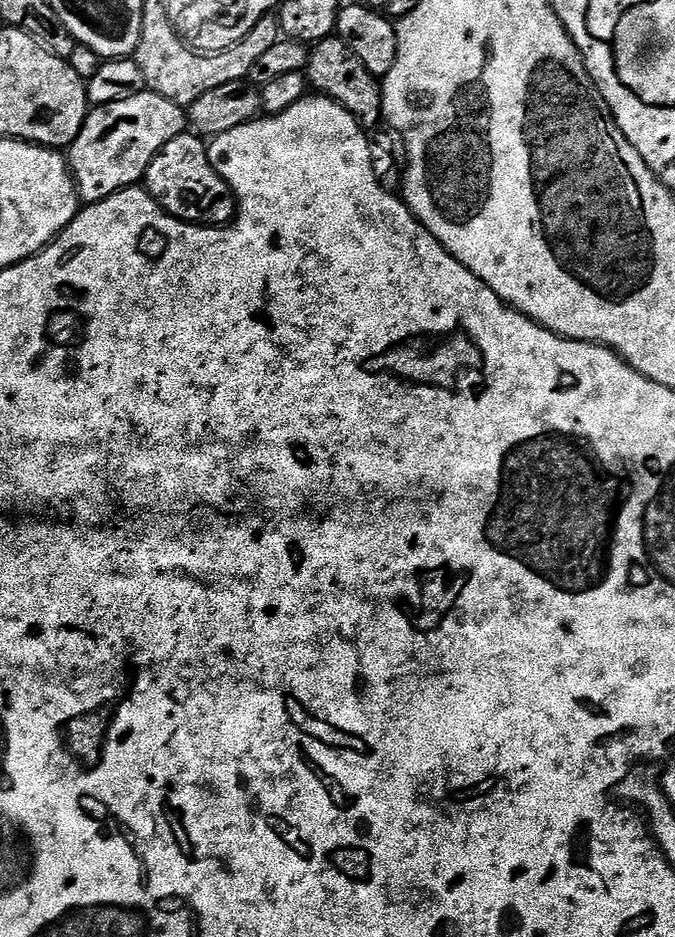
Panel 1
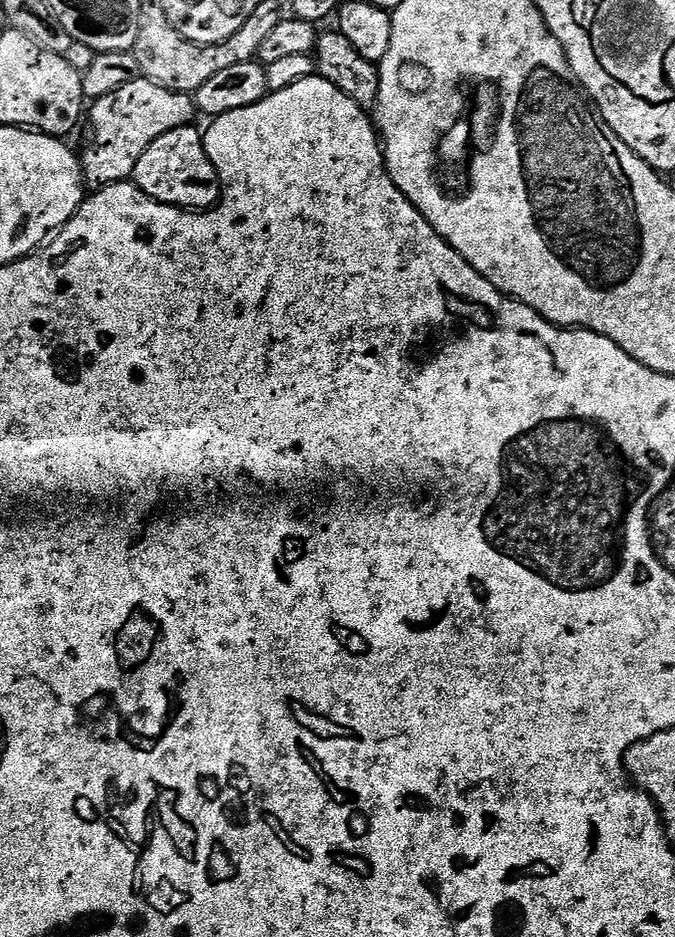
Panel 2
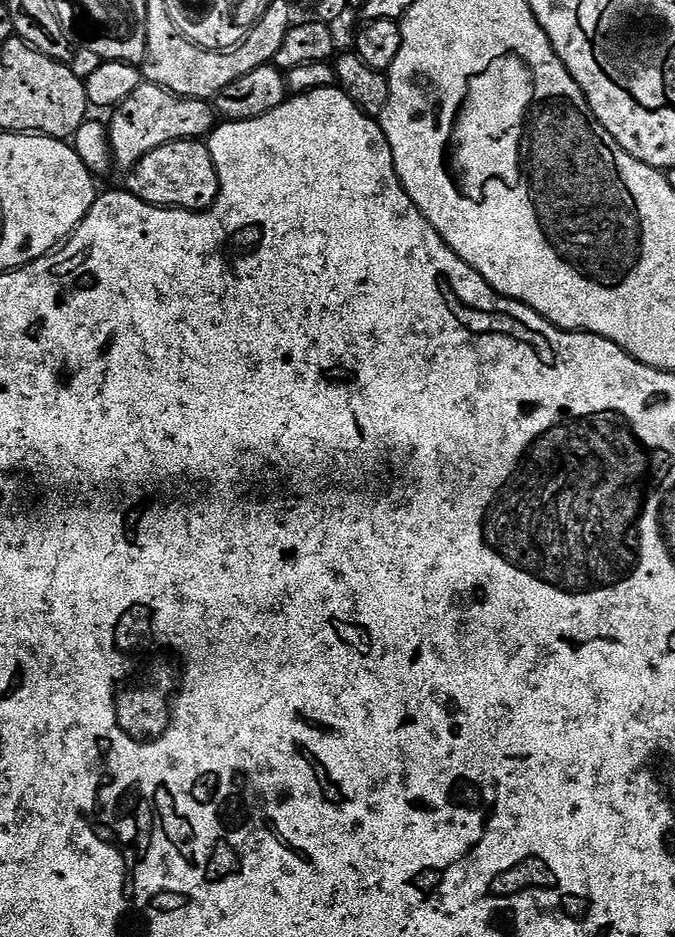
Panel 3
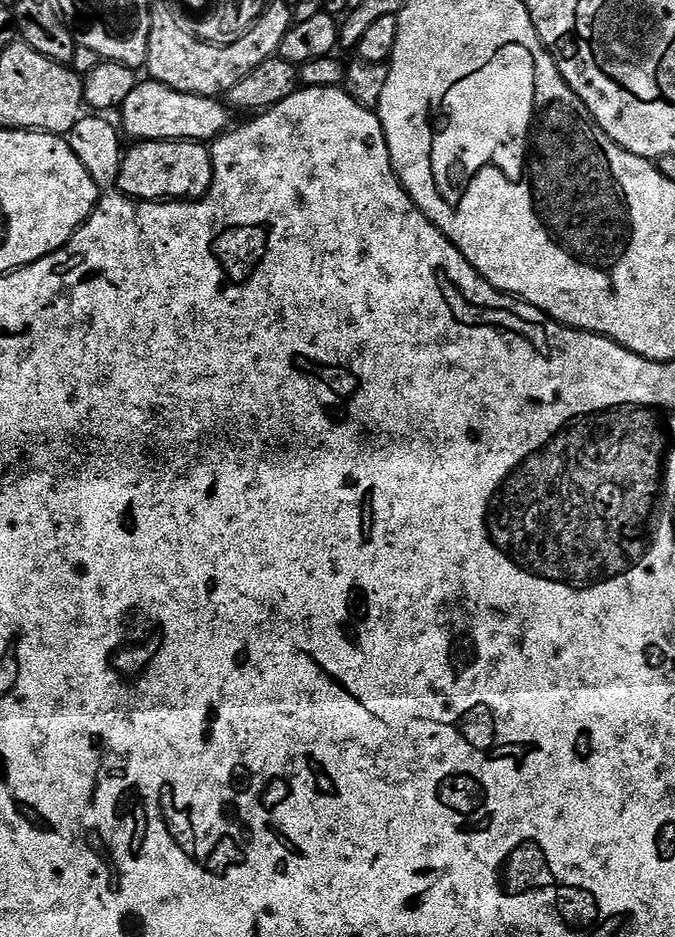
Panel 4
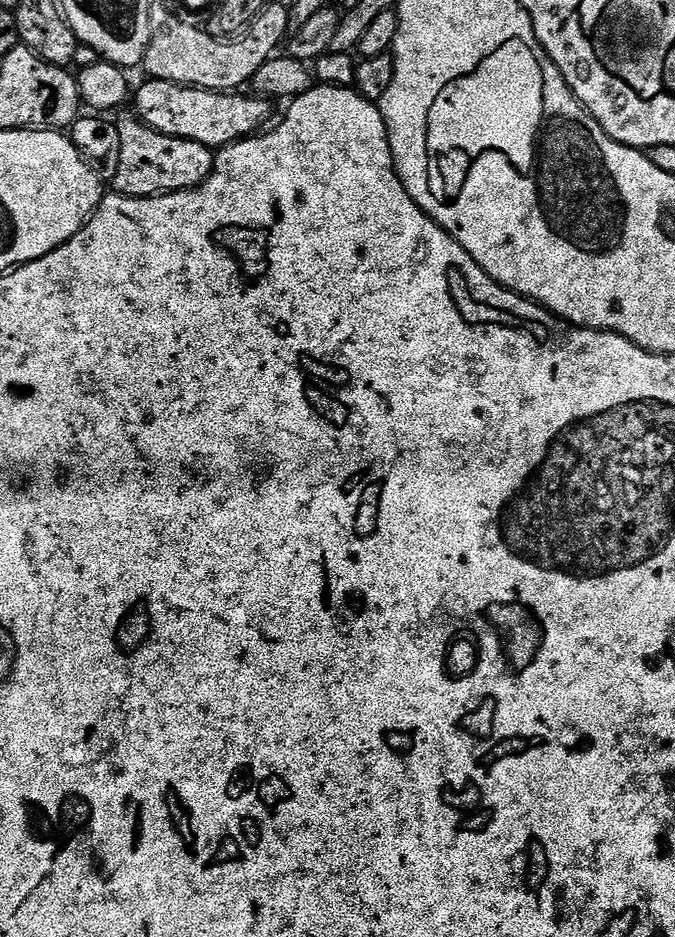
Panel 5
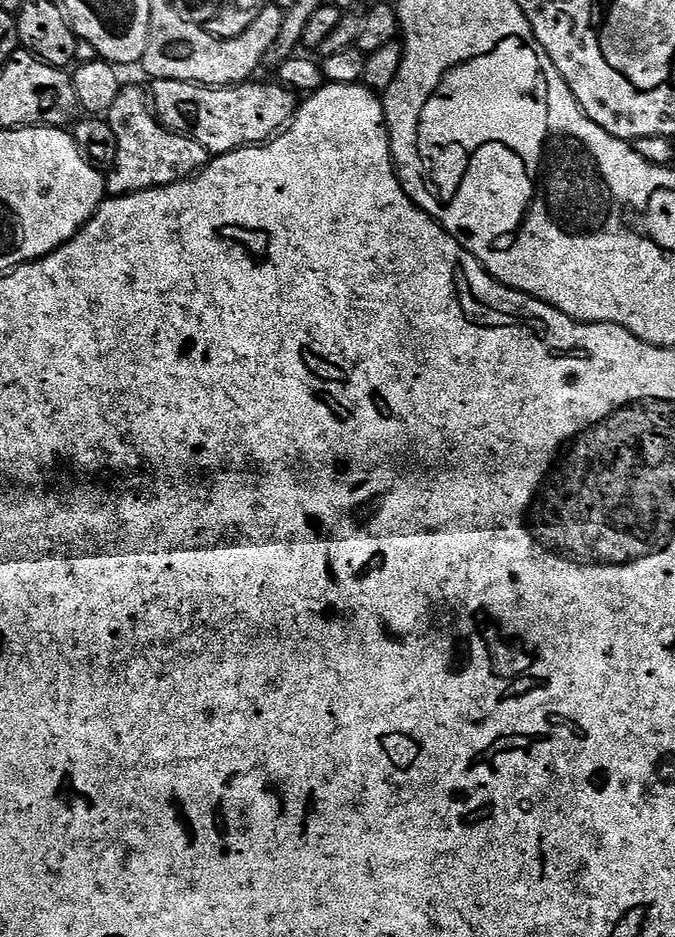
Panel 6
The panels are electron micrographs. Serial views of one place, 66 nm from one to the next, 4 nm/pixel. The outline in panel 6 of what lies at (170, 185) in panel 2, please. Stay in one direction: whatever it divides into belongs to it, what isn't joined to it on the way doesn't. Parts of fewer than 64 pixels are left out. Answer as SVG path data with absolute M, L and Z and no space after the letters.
M121 87L114 106L106 114L106 121L117 138L117 160L106 176L109 197L129 196L142 190L177 184L195 176L207 166L210 154L197 140L174 132L160 122L150 103L147 91Z

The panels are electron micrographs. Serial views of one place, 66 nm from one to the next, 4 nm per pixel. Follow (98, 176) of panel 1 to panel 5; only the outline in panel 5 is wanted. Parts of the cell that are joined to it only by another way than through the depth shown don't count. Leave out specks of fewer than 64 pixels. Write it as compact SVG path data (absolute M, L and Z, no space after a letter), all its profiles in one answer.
M148 78L145 81L137 92L135 89L134 112L155 132L186 138L219 150L238 140L247 140L269 127L268 119L272 116L273 105L255 94L240 96L244 94L211 92L209 88L189 88L187 84L175 84L169 80Z

